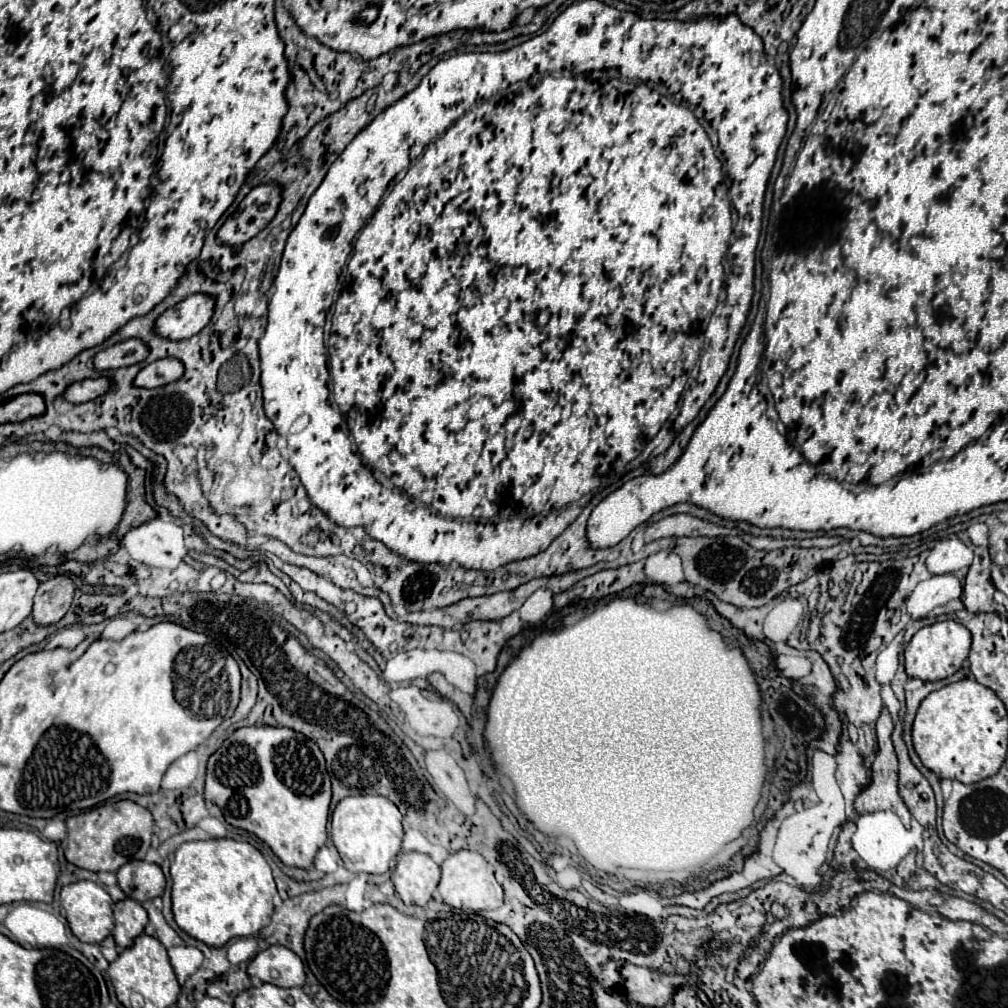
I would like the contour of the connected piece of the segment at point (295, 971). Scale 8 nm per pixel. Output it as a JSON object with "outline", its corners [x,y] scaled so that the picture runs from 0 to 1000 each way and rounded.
{"outline":[[[269,938],[267,941],[257,943],[247,953],[245,967],[275,979],[299,979],[303,975],[299,951],[289,941],[279,938]]]}

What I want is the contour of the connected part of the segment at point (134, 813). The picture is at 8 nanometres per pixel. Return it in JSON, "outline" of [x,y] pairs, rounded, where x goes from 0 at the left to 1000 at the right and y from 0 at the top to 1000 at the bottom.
{"outline":[[[120,793],[110,799],[92,801],[80,809],[72,809],[66,814],[68,838],[64,842],[64,850],[68,856],[98,866],[98,864],[116,864],[120,858],[128,854],[144,852],[144,846],[150,840],[152,830],[152,809],[148,803]]]}

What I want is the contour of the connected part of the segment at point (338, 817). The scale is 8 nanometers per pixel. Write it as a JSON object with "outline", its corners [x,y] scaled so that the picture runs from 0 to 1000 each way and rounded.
{"outline":[[[352,789],[336,795],[328,809],[328,832],[348,866],[384,866],[400,834],[398,807],[384,791]]]}

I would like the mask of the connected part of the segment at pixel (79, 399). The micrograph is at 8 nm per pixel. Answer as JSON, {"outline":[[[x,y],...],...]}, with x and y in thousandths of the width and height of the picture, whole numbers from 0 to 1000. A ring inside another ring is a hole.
{"outline":[[[94,374],[94,376],[84,376],[78,380],[72,380],[66,384],[66,398],[70,400],[84,400],[90,396],[100,394],[102,390],[112,386],[112,378],[108,374]]]}

